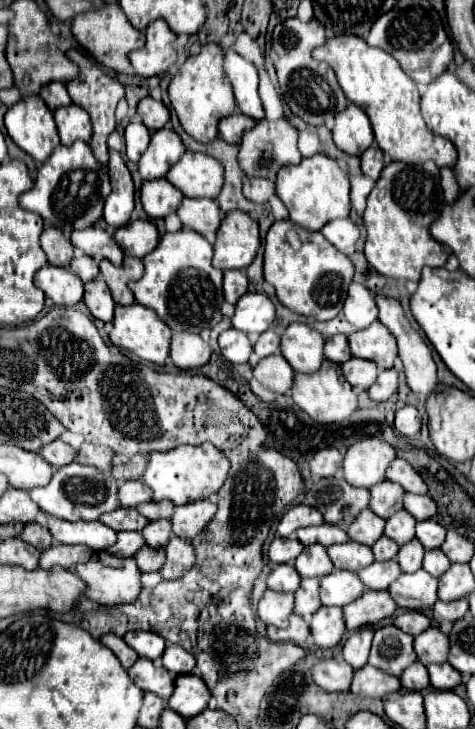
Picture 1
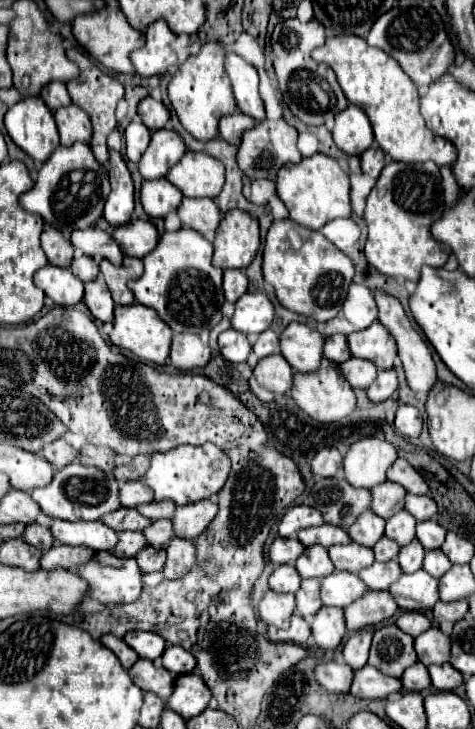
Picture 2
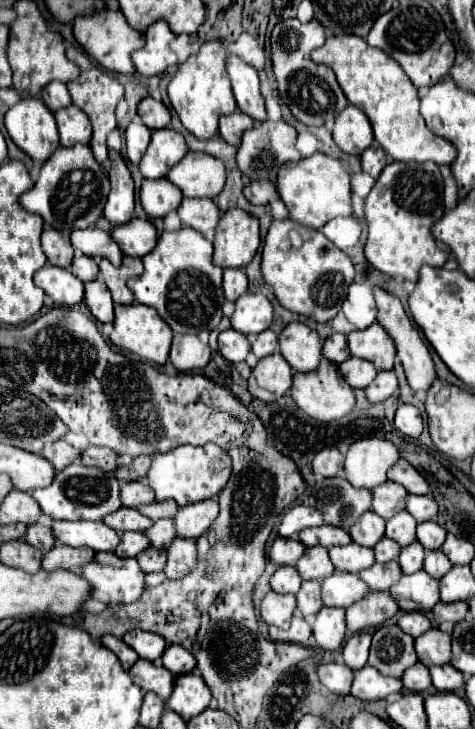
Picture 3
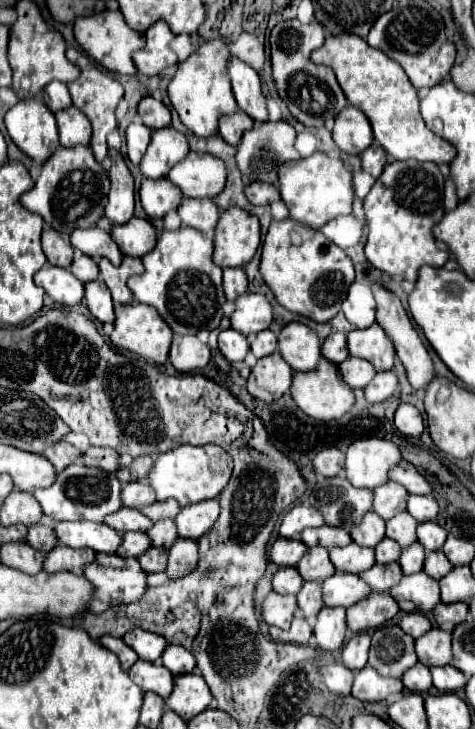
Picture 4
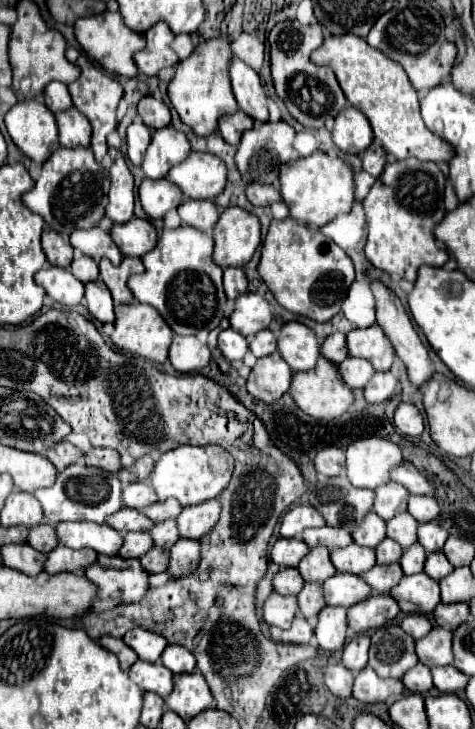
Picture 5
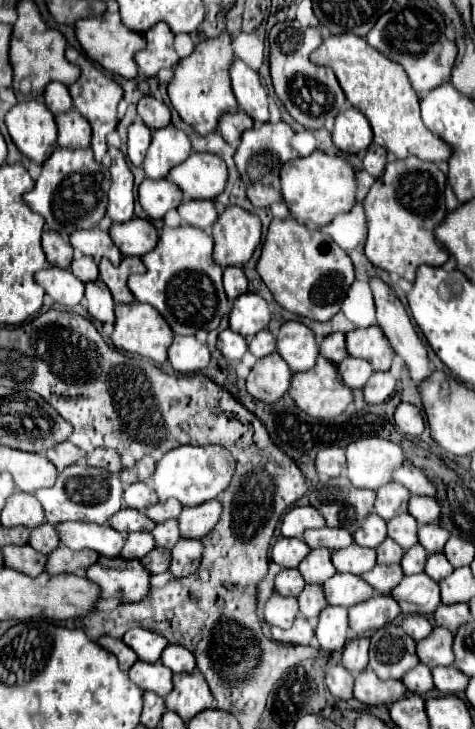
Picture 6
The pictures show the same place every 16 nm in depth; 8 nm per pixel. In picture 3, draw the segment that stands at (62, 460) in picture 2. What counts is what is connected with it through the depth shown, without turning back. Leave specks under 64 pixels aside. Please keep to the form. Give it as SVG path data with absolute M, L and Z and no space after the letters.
M56 440L56 442L48 444L48 446L44 446L44 450L42 450L40 454L42 454L56 470L62 470L64 466L72 464L74 460L78 460L80 450L72 448L72 446L66 444L64 440Z

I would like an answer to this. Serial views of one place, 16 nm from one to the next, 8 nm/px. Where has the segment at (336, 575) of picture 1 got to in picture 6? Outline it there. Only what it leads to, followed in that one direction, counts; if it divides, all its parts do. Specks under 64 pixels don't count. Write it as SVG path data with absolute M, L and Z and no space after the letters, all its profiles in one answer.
M336 572L332 578L328 578L324 584L324 596L330 606L352 606L358 602L364 602L374 596L372 586L366 584L356 574L340 574Z

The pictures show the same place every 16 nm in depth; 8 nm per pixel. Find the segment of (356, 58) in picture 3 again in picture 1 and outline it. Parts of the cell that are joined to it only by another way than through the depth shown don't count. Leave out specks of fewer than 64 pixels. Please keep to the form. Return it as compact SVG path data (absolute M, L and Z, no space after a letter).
M334 36L324 46L316 48L312 56L334 68L346 98L368 114L376 142L386 156L408 164L424 164L434 160L438 168L454 168L458 160L454 144L448 138L440 138L428 130L420 114L420 94L416 82L410 80L410 76L388 52L368 46L366 40L358 36Z

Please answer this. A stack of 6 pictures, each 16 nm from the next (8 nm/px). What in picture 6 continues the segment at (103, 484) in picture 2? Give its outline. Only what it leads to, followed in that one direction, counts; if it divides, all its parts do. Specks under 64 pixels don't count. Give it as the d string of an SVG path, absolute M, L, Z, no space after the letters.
M72 464L58 474L58 480L52 488L42 488L34 496L42 504L46 512L46 520L50 524L60 524L66 520L106 524L106 518L122 508L122 482L118 480L116 474L108 470L92 468L84 464Z

